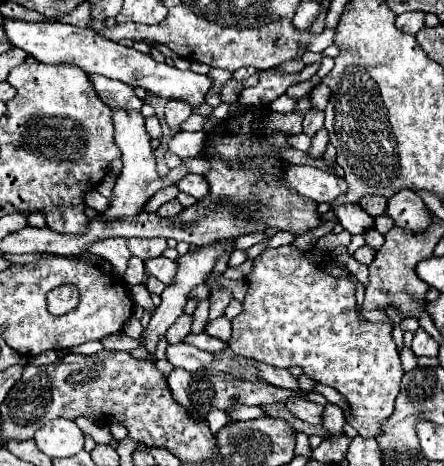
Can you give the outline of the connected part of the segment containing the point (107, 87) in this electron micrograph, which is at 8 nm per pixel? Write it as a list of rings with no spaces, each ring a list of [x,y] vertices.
[[[98,74],[96,76],[90,76],[90,82],[94,84],[100,100],[104,104],[108,104],[110,108],[130,108],[130,110],[140,110],[142,108],[142,100],[134,94],[134,90],[126,90],[126,84],[122,82],[116,82],[116,80],[108,80],[108,78],[100,78]]]

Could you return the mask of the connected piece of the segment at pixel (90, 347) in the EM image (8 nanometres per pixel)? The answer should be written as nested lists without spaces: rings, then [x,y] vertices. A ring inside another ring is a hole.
[[[86,342],[86,344],[72,347],[70,351],[75,354],[94,354],[94,352],[100,352],[102,348],[104,348],[102,342]]]

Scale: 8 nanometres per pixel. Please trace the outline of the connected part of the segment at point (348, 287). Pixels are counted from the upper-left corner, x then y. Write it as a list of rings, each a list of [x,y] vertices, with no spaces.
[[[288,244],[288,246],[280,246],[280,248],[268,248],[264,250],[256,260],[254,260],[254,266],[252,266],[252,272],[246,276],[246,282],[248,282],[248,292],[246,292],[246,298],[242,302],[244,310],[242,314],[238,314],[234,320],[232,320],[232,336],[228,340],[228,346],[232,352],[240,354],[240,356],[246,356],[246,358],[252,358],[252,360],[260,360],[260,362],[266,362],[266,364],[272,364],[272,366],[278,366],[278,368],[290,368],[290,366],[298,366],[304,370],[306,376],[310,376],[312,380],[320,382],[320,384],[326,384],[326,386],[332,386],[334,390],[338,390],[348,406],[350,406],[350,412],[346,416],[346,422],[358,430],[358,436],[362,438],[376,438],[382,434],[380,426],[384,420],[388,420],[394,412],[394,400],[398,396],[398,390],[400,390],[400,380],[402,380],[402,362],[400,362],[400,356],[398,356],[398,348],[392,340],[392,322],[362,322],[360,320],[360,314],[358,314],[358,308],[356,308],[356,298],[354,298],[354,292],[356,292],[356,278],[350,278],[350,276],[332,276],[328,272],[322,270],[322,264],[320,262],[314,262],[306,256],[304,250],[298,250],[294,244]]]

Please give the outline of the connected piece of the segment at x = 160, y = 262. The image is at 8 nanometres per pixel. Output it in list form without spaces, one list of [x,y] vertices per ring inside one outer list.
[[[158,256],[158,258],[146,262],[146,270],[168,286],[168,284],[172,284],[172,278],[176,274],[176,262],[168,260],[164,256]]]

